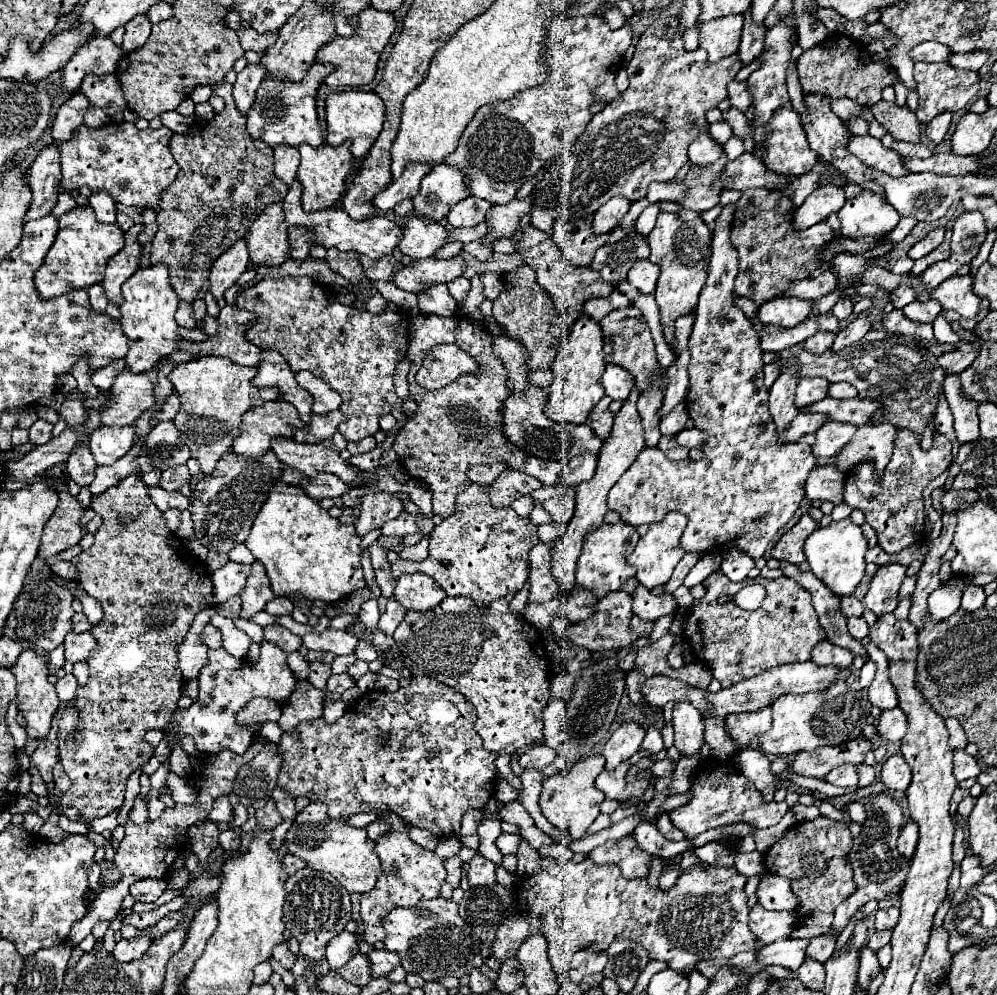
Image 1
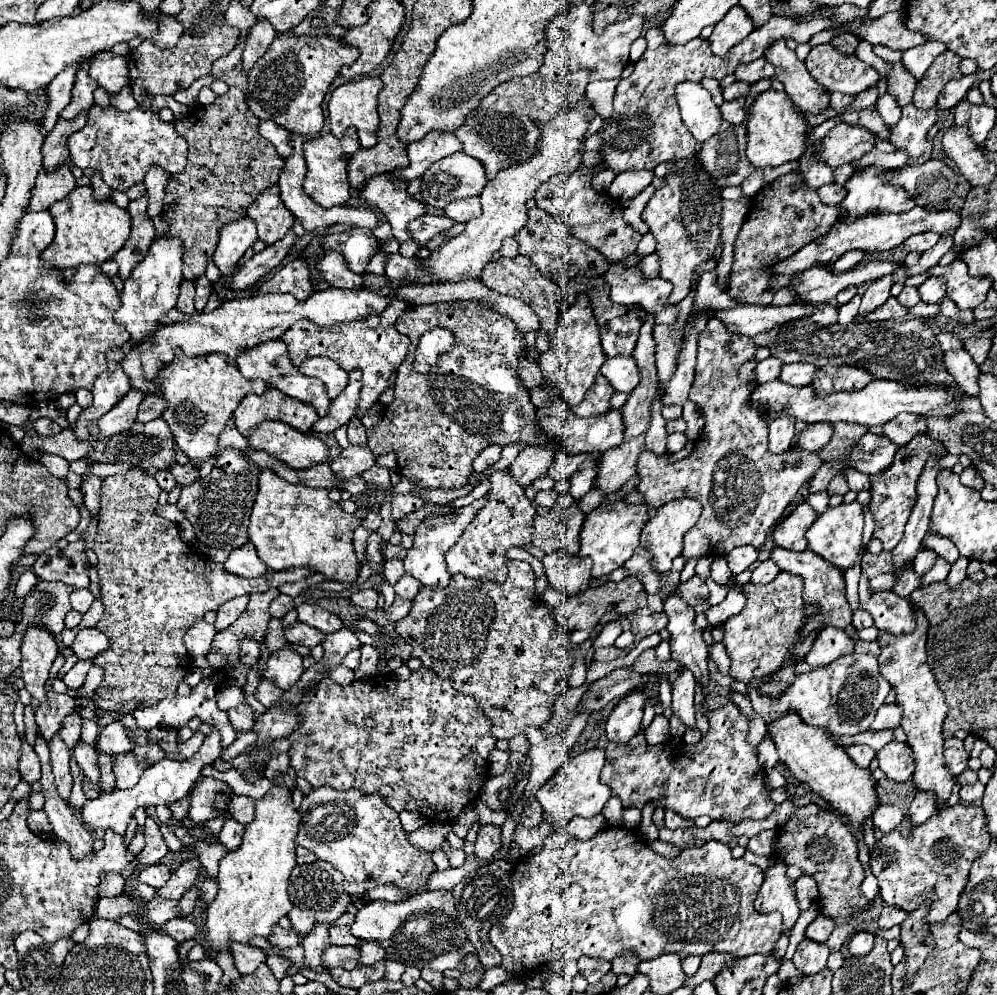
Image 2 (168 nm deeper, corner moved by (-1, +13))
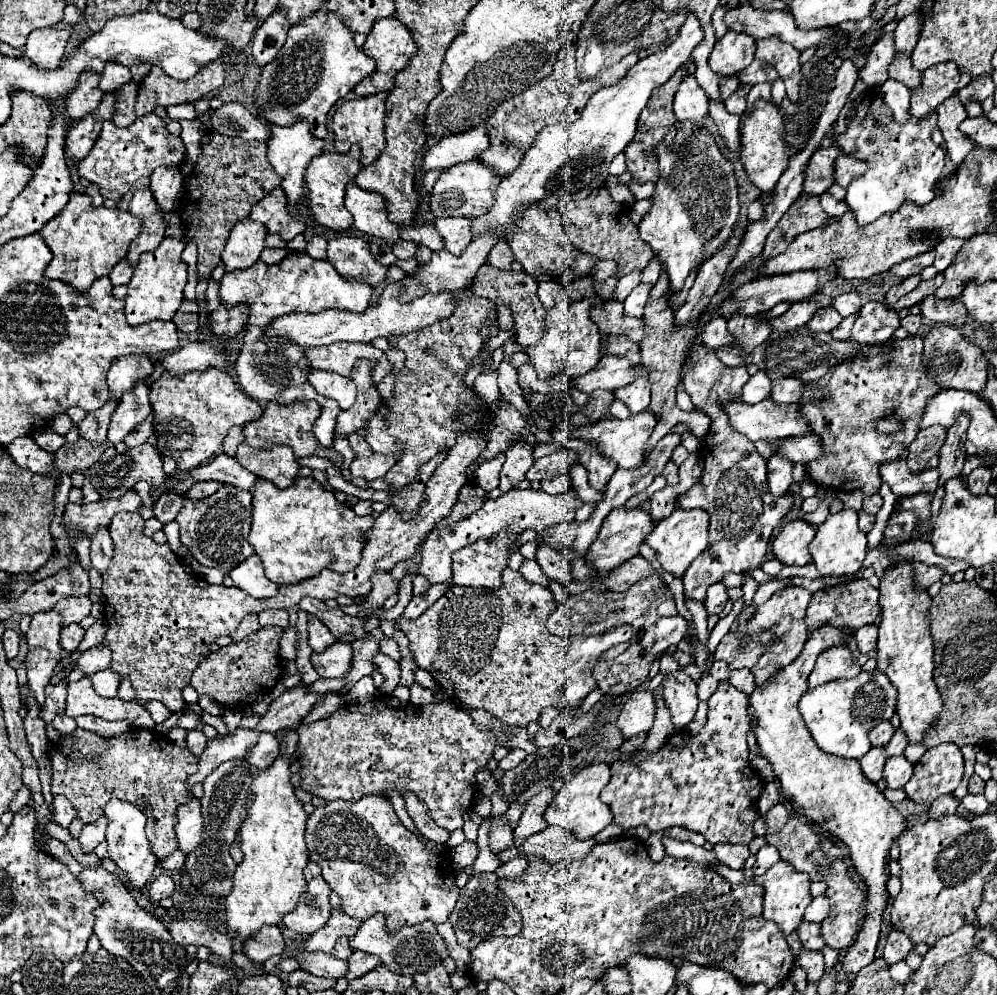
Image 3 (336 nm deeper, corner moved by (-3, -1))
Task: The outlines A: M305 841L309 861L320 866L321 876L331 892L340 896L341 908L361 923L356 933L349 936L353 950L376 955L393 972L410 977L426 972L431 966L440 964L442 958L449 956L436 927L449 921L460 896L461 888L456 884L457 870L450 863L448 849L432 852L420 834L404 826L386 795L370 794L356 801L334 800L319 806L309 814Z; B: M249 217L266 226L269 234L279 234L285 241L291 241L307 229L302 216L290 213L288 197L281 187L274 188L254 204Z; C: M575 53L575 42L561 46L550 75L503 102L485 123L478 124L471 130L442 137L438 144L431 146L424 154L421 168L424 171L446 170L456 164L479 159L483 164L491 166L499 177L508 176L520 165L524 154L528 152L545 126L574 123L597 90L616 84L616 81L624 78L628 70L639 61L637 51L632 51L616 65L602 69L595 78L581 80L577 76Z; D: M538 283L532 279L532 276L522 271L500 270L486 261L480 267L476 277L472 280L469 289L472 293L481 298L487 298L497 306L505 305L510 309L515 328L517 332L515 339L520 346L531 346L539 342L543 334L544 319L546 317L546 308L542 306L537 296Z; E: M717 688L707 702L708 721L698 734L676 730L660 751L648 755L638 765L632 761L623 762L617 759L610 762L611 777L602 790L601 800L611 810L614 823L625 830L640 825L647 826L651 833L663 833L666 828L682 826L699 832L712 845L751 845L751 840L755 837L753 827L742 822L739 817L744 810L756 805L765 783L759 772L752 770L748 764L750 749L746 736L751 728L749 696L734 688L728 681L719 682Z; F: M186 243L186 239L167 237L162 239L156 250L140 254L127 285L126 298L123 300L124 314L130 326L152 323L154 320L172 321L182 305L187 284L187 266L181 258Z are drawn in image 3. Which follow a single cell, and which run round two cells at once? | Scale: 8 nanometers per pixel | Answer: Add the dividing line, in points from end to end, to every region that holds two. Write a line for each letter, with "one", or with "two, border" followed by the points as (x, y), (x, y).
A: two, border (360, 922), (379, 912), (385, 917), (384, 928), (390, 933), (426, 920), (436, 926)
B: one
C: two, border (486, 122), (485, 130), (489, 146), (479, 158)
D: one
E: one
F: one

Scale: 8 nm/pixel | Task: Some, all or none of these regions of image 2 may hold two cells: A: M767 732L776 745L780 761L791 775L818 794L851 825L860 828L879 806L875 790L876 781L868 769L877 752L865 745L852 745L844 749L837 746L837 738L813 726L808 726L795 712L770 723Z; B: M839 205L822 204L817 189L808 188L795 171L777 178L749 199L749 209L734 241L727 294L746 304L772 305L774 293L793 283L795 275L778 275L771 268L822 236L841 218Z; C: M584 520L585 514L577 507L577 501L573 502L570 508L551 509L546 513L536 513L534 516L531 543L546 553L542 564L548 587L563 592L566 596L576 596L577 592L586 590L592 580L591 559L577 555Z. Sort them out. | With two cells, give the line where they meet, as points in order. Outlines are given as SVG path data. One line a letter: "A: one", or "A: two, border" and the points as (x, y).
A: two, border (846, 749), (845, 753), (855, 763), (867, 769)
B: one
C: two, border (546, 554), (562, 550), (568, 554), (576, 555)

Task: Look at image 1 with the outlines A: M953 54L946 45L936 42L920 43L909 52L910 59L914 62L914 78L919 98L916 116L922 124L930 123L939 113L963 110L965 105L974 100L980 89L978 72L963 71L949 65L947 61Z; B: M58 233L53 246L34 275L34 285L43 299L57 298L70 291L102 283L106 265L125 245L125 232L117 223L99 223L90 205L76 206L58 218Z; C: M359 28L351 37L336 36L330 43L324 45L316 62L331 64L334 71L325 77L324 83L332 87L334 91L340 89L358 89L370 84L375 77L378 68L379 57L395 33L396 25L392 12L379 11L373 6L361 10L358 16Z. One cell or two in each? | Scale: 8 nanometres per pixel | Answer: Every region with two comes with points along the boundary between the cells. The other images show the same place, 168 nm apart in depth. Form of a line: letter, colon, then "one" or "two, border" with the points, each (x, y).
A: two, border (946, 62), (918, 61), (914, 63)
B: one
C: one

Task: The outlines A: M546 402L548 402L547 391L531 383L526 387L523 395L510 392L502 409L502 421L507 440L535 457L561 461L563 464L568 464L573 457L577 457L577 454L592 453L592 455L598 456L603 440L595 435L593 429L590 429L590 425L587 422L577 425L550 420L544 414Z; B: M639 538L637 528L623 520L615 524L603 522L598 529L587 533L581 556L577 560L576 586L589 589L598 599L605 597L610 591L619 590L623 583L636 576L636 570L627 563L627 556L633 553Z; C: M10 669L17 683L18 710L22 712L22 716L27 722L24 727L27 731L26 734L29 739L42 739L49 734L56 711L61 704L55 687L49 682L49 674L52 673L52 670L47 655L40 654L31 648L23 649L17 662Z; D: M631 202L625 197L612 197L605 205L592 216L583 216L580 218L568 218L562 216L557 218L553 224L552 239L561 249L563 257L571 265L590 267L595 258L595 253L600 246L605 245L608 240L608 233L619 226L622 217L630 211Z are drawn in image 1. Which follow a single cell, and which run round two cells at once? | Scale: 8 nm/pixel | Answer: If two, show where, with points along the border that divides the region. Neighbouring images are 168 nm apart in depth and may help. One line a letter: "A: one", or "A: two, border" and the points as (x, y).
A: one
B: one
C: one
D: two, border (592, 216), (591, 229), (597, 234), (607, 234)

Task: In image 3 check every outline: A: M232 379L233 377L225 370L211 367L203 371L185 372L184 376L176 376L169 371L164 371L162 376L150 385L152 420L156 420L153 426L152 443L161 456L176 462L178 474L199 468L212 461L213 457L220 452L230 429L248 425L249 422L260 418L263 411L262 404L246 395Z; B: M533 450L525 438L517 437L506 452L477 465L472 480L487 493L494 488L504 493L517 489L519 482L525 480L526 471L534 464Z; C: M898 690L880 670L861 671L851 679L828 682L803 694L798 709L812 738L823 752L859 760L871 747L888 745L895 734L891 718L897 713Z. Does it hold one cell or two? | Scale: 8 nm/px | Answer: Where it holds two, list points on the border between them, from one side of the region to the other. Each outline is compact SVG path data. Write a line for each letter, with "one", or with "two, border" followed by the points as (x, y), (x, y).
A: one
B: two, border (504, 453), (504, 461), (499, 471), (497, 487)
C: two, border (889, 721), (884, 719), (869, 731), (868, 739), (871, 746)

